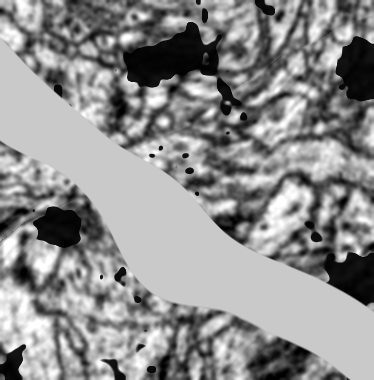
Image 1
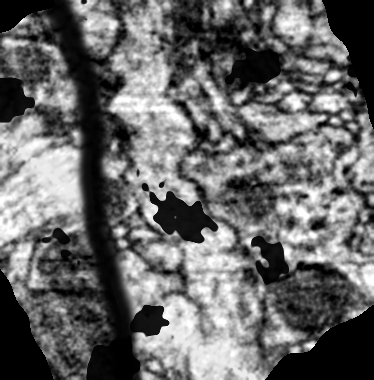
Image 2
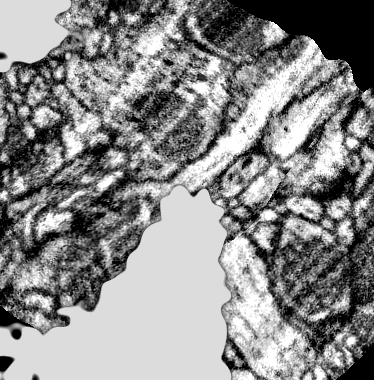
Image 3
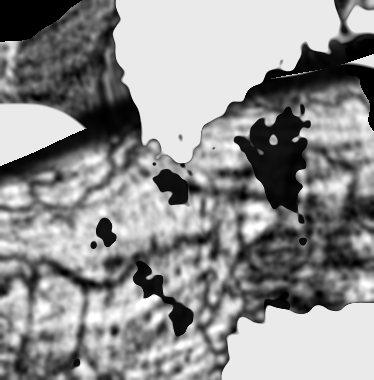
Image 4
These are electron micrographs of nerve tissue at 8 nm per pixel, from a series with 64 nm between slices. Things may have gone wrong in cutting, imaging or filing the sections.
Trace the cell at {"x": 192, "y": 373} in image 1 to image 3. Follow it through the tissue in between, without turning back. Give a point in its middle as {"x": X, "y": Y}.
{"x": 44, "y": 118}

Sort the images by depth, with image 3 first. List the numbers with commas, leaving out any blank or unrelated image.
3, 2, 4, 1

